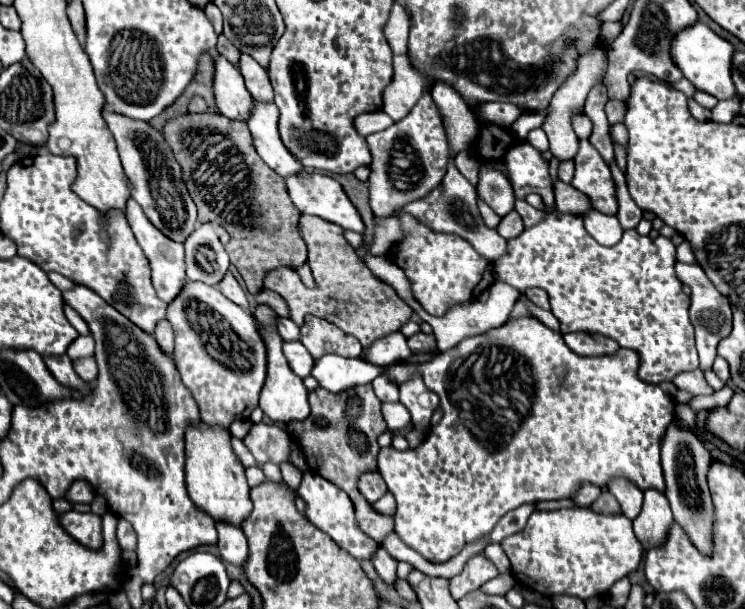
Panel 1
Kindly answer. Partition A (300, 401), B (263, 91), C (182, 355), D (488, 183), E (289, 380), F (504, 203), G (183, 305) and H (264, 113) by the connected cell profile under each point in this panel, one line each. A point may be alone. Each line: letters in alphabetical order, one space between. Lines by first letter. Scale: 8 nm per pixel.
A E
B
C G
D F
H

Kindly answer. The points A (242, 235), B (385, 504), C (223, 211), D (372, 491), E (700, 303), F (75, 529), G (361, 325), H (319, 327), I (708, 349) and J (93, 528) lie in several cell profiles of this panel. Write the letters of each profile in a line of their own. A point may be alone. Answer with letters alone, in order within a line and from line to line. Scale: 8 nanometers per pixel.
A C
B
D
E I
F J
G
H

